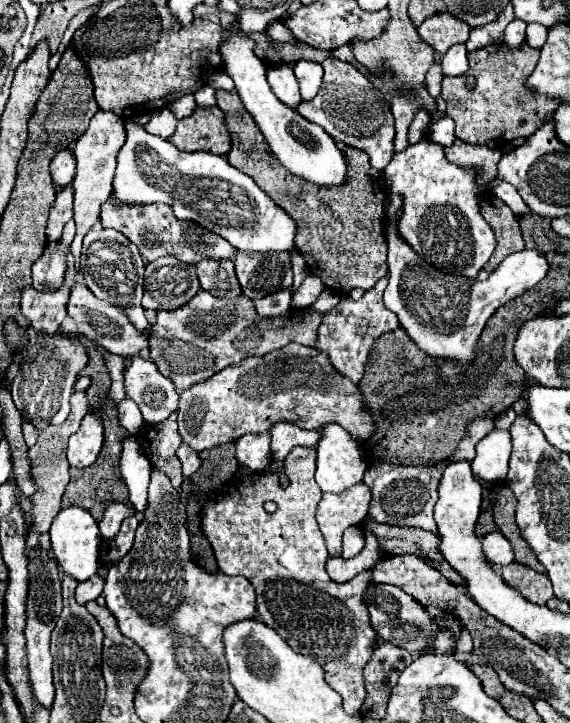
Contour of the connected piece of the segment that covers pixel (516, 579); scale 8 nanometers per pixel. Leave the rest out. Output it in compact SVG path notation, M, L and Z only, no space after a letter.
M509 563L501 567L501 577L509 587L519 591L531 603L545 605L553 597L553 587L549 583L549 577L545 577L545 573L533 571L531 567Z

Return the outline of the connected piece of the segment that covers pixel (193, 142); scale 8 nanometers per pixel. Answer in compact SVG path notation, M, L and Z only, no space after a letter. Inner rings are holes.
M197 107L193 115L179 119L169 141L179 151L209 151L225 155L231 147L223 113L217 107Z

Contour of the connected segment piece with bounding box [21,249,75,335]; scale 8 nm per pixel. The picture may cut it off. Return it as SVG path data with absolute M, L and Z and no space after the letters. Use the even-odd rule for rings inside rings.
M67 249L67 273L65 273L65 285L61 285L57 291L37 291L33 285L27 285L21 295L21 313L29 321L29 327L35 333L55 335L59 331L61 321L65 319L65 305L69 301L71 285L75 283L75 267L73 267L73 255L71 249Z

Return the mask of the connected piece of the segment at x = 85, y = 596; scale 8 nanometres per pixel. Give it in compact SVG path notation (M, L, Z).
M93 575L85 583L79 583L75 591L77 603L85 605L87 601L95 601L103 593L103 587L105 587L105 579L101 575Z

